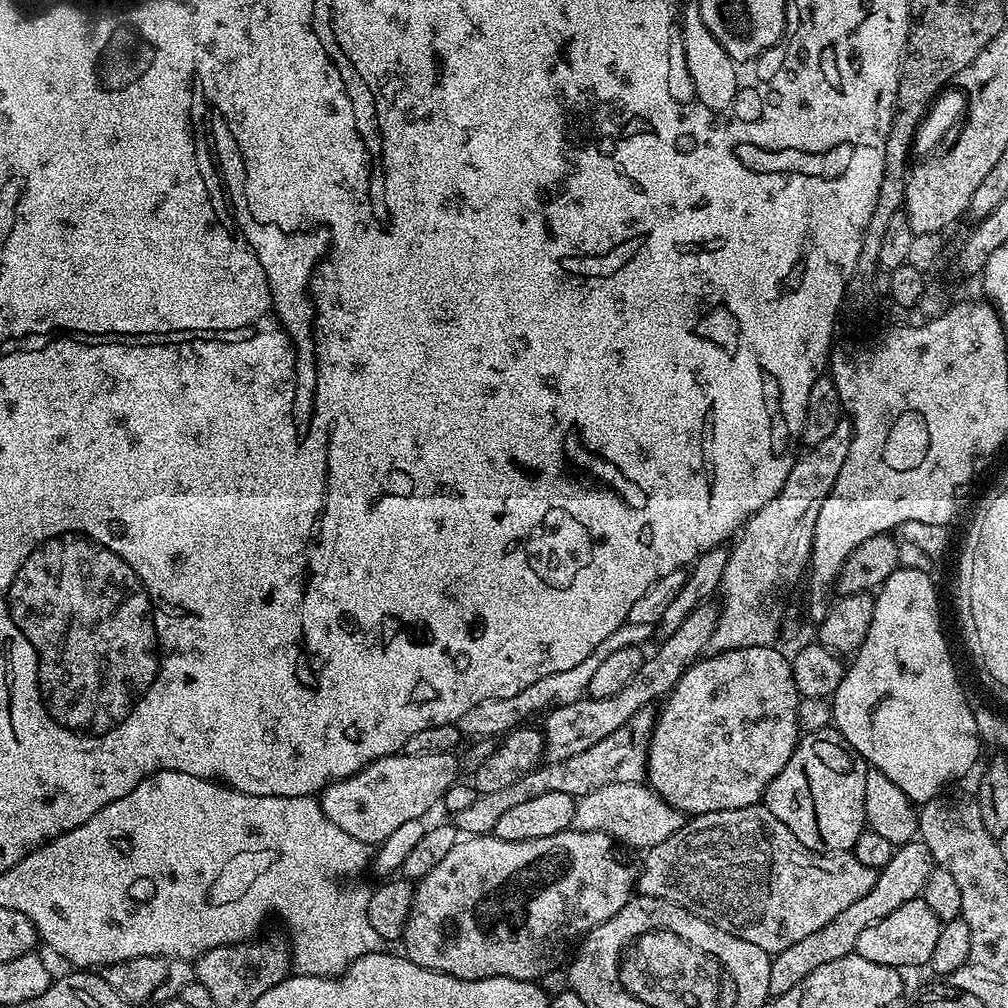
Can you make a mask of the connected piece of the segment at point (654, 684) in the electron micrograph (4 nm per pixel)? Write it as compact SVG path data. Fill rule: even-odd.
M705 602L697 606L689 617L686 618L682 626L674 631L674 634L659 641L660 649L656 653L649 655L644 664L634 674L630 681L630 686L618 690L610 698L598 698L593 700L585 698L573 704L557 704L543 717L542 731L544 733L544 751L549 761L565 760L574 758L574 754L582 754L582 750L590 750L590 746L602 742L602 738L607 738L614 734L638 710L655 705L655 700L667 697L672 691L672 687L682 678L682 674L697 658L708 648L710 638L718 626L720 608L712 602ZM700 652L700 653L699 653ZM660 696L660 697L659 697Z

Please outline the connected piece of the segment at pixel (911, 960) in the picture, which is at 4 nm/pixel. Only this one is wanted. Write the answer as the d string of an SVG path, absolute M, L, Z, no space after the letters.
M917 898L906 902L906 906L898 906L894 914L886 914L882 922L866 926L866 930L858 934L855 955L870 958L870 962L878 962L891 968L916 968L919 964L931 962L932 955L940 944L940 928L942 932L942 922L936 917L934 910L926 906L923 898Z

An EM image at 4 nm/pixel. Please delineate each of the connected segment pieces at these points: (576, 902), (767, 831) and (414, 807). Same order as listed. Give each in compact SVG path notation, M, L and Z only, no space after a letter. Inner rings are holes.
M575 830L522 842L506 842L498 839L495 834L457 839L454 850L450 850L450 854L446 854L446 858L442 858L442 862L438 862L438 866L434 866L434 870L430 870L430 874L415 881L410 914L402 937L403 955L418 966L430 969L431 972L450 974L454 978L463 980L481 980L491 976L501 976L502 978L539 982L542 974L547 974L550 970L559 968L565 963L566 957L573 951L574 941L577 938L583 937L590 929L597 928L602 922L614 918L614 914L618 914L618 910L622 910L622 906L626 906L626 902L632 899L634 895L633 869L631 872L630 869L623 868L616 861L616 852L612 847L614 847L612 837L604 832L578 832Z
M763 803L742 806L738 810L707 812L701 816L685 819L678 831L670 834L670 838L666 838L666 842L658 842L658 846L647 849L643 856L644 865L641 866L640 872L638 868L639 895L653 896L659 900L682 906L688 912L693 912L696 916L709 920L714 926L718 926L746 942L754 942L754 946L762 946L762 950L766 950L769 954L786 950L786 946L794 946L794 942L806 938L806 934L814 934L814 930L822 930L822 926L826 926L826 922L830 922L830 918L842 914L842 910L846 910L846 906L853 904L862 892L868 891L874 879L869 868L862 866L862 862L858 862L858 858L854 858L851 851L815 852L806 846L802 846L802 842L798 842L798 838L794 838L794 834L790 834L787 826L778 822L778 818L774 818L774 814L770 814L770 810Z
M452 752L406 756L397 754L370 762L361 772L344 780L334 780L319 793L320 809L334 822L369 846L383 844L398 826L405 822L424 820L432 807L443 801L446 790L461 775L457 757Z

